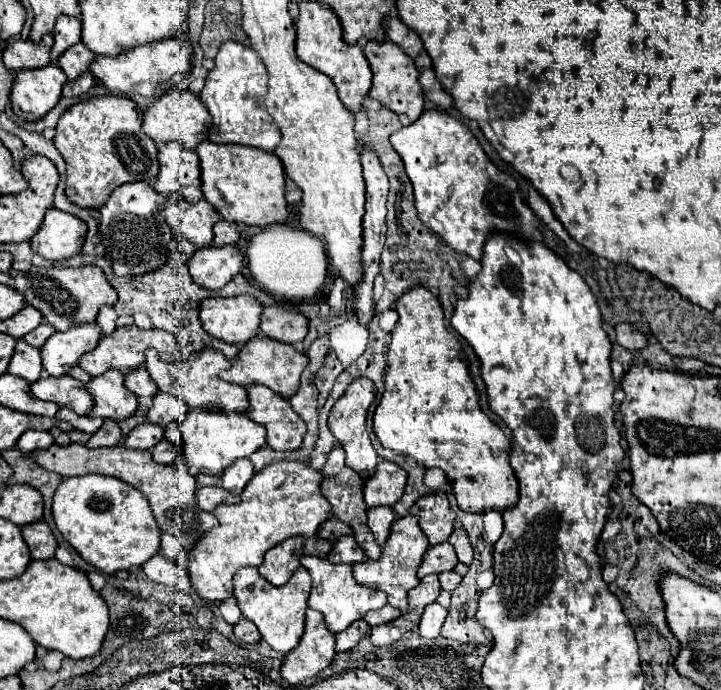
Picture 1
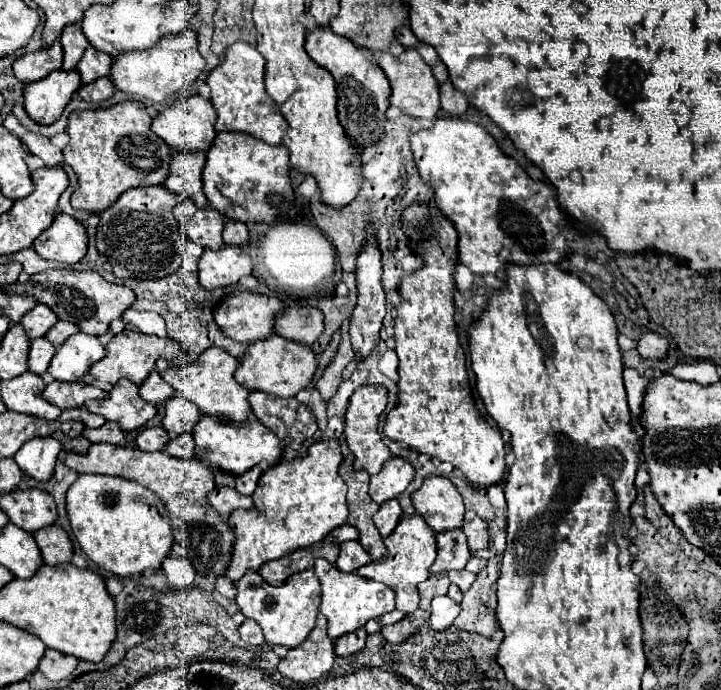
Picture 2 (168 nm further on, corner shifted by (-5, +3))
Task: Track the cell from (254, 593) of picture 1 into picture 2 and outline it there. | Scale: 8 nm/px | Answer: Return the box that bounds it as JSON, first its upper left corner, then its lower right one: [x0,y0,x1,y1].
[235,570,321,648]

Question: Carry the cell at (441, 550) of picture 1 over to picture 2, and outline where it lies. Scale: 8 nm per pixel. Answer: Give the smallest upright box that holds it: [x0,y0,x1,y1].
[431,528,471,574]

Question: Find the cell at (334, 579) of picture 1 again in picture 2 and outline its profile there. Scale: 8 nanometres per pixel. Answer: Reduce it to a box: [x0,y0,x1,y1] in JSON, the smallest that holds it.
[315,560,395,640]

